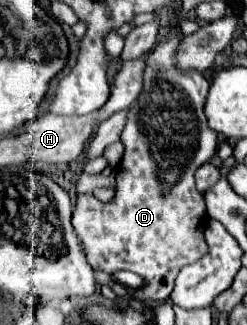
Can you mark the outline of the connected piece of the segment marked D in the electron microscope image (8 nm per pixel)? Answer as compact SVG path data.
M177 28L175 32L167 34L151 54L145 56L145 86L137 106L133 104L133 108L129 110L127 126L121 134L125 154L117 168L117 188L113 202L101 204L93 194L80 194L73 212L73 228L85 248L89 264L95 270L107 272L109 276L119 270L129 270L147 280L147 286L137 292L139 302L167 298L173 290L173 282L179 270L187 264L197 262L207 252L207 244L203 240L205 224L201 224L205 200L195 188L195 170L205 162L211 162L217 148L217 132L207 126L207 116L203 112L209 90L205 76L199 72L181 74L173 68L175 46L181 42L181 38L183 34Z

